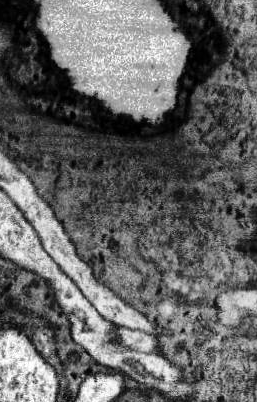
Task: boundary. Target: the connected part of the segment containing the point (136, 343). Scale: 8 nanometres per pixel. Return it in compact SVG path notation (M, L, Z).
M117 328L117 336L119 342L127 348L139 350L139 352L159 352L157 350L157 338L145 332L135 332L129 328Z

